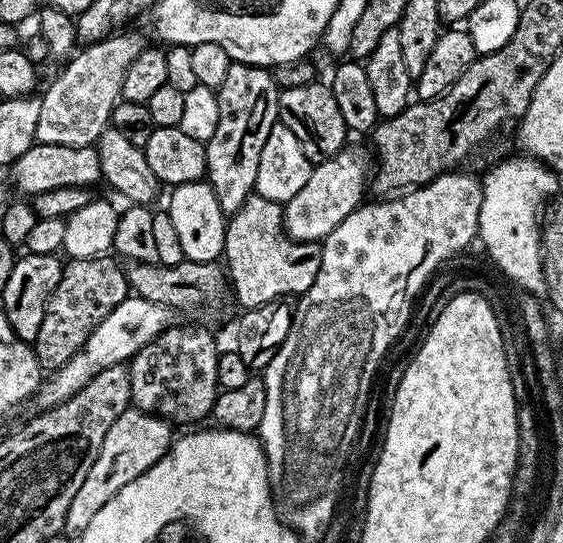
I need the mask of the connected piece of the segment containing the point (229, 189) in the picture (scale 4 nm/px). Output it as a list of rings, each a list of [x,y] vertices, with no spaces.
[[[230,62],[227,69],[227,81],[216,88],[219,101],[219,125],[215,134],[205,144],[207,153],[207,169],[205,170],[207,182],[219,201],[221,211],[226,217],[236,213],[247,201],[249,195],[254,194],[257,186],[257,174],[259,173],[259,153],[263,153],[263,145],[267,145],[267,137],[271,129],[278,123],[277,117],[277,93],[278,86],[273,80],[272,70],[264,67],[252,67],[250,63]]]

